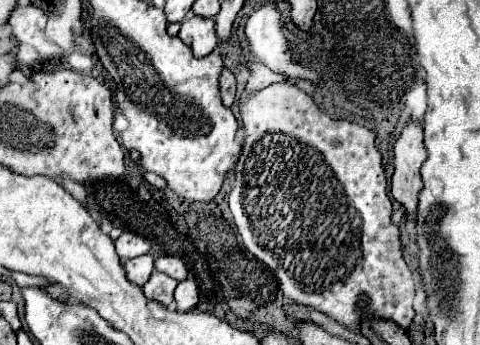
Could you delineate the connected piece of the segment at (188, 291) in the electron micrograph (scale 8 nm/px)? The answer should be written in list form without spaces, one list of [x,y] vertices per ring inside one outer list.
[[[184,279],[178,283],[174,291],[174,299],[178,303],[178,311],[188,311],[198,303],[198,285],[194,279]]]

